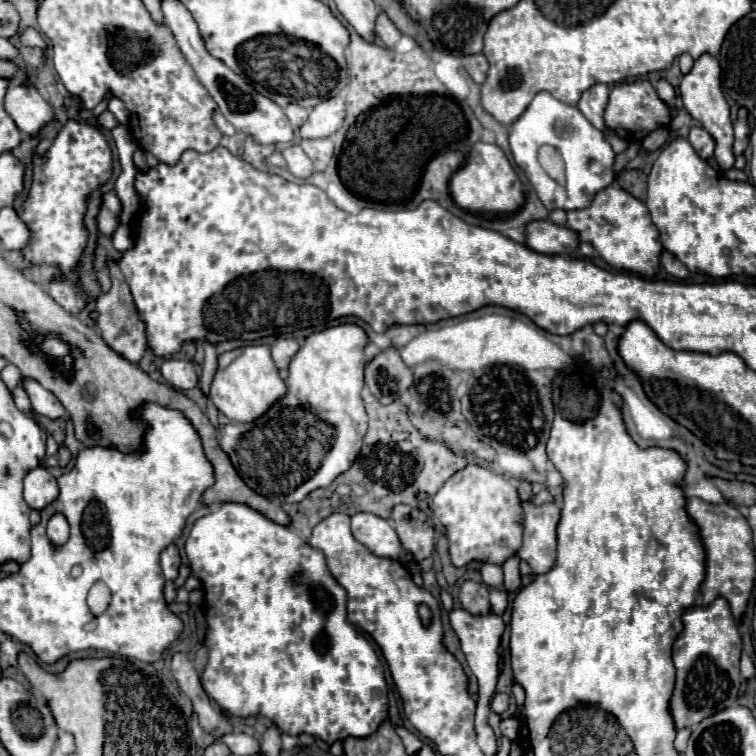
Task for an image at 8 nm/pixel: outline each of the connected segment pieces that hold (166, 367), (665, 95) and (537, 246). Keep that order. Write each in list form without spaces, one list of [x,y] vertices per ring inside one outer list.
[[[165,360],[161,364],[161,374],[177,390],[189,390],[199,384],[195,366],[187,360]]]
[[[659,80],[659,82],[655,84],[655,90],[657,90],[657,96],[659,96],[671,110],[675,110],[675,88],[673,88],[669,82]]]
[[[535,220],[525,228],[525,244],[541,254],[575,254],[579,250],[579,236],[567,226],[559,226],[551,220]]]

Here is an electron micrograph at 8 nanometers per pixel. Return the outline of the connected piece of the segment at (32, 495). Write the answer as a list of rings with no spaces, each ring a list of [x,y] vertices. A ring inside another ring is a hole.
[[[39,466],[25,476],[25,502],[29,508],[41,512],[59,496],[57,480],[47,472],[47,468]]]

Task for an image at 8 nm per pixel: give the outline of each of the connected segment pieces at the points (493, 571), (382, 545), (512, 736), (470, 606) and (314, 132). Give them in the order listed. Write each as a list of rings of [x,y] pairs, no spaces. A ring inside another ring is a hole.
[[[483,564],[481,576],[483,576],[483,582],[491,588],[499,588],[503,584],[503,570],[497,564]]]
[[[357,512],[351,516],[351,532],[357,542],[365,544],[377,556],[397,558],[401,554],[399,536],[389,520],[369,512]]]
[[[515,717],[501,720],[500,730],[503,736],[511,741],[516,741],[519,737],[520,722]]]
[[[465,582],[459,592],[459,602],[463,604],[463,610],[471,614],[489,614],[489,588],[485,584]]]
[[[339,96],[319,102],[301,126],[301,138],[327,138],[335,134],[345,118],[345,102]]]

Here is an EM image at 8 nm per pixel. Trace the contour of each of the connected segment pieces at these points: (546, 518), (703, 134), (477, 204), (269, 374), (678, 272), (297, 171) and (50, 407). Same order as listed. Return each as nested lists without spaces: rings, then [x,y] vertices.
[[[523,504],[523,546],[517,556],[525,560],[533,574],[545,574],[555,564],[557,524],[561,510],[555,504]]]
[[[691,128],[691,132],[689,132],[689,142],[691,142],[691,146],[695,148],[695,152],[703,158],[703,160],[707,160],[707,158],[711,158],[713,156],[713,152],[715,152],[715,138],[705,130],[705,128]]]
[[[477,142],[473,144],[465,162],[453,172],[449,182],[449,192],[455,204],[469,212],[483,212],[483,214],[511,214],[517,212],[525,204],[523,184],[509,164],[505,152],[497,144]]]
[[[245,346],[225,352],[219,358],[219,370],[213,378],[209,398],[213,404],[233,422],[255,422],[261,418],[275,402],[285,398],[287,386],[273,364],[269,346]]]
[[[663,252],[663,256],[661,256],[661,264],[663,264],[663,268],[673,276],[673,278],[677,278],[677,280],[685,280],[685,278],[689,278],[689,270],[673,256],[673,254],[669,254],[669,252]]]
[[[293,144],[283,150],[283,158],[287,160],[287,168],[295,178],[309,178],[313,174],[311,158],[301,150],[299,144]]]
[[[23,378],[23,388],[31,398],[31,406],[37,414],[43,414],[47,418],[59,418],[65,414],[63,404],[53,396],[53,392],[45,390],[37,380]]]

